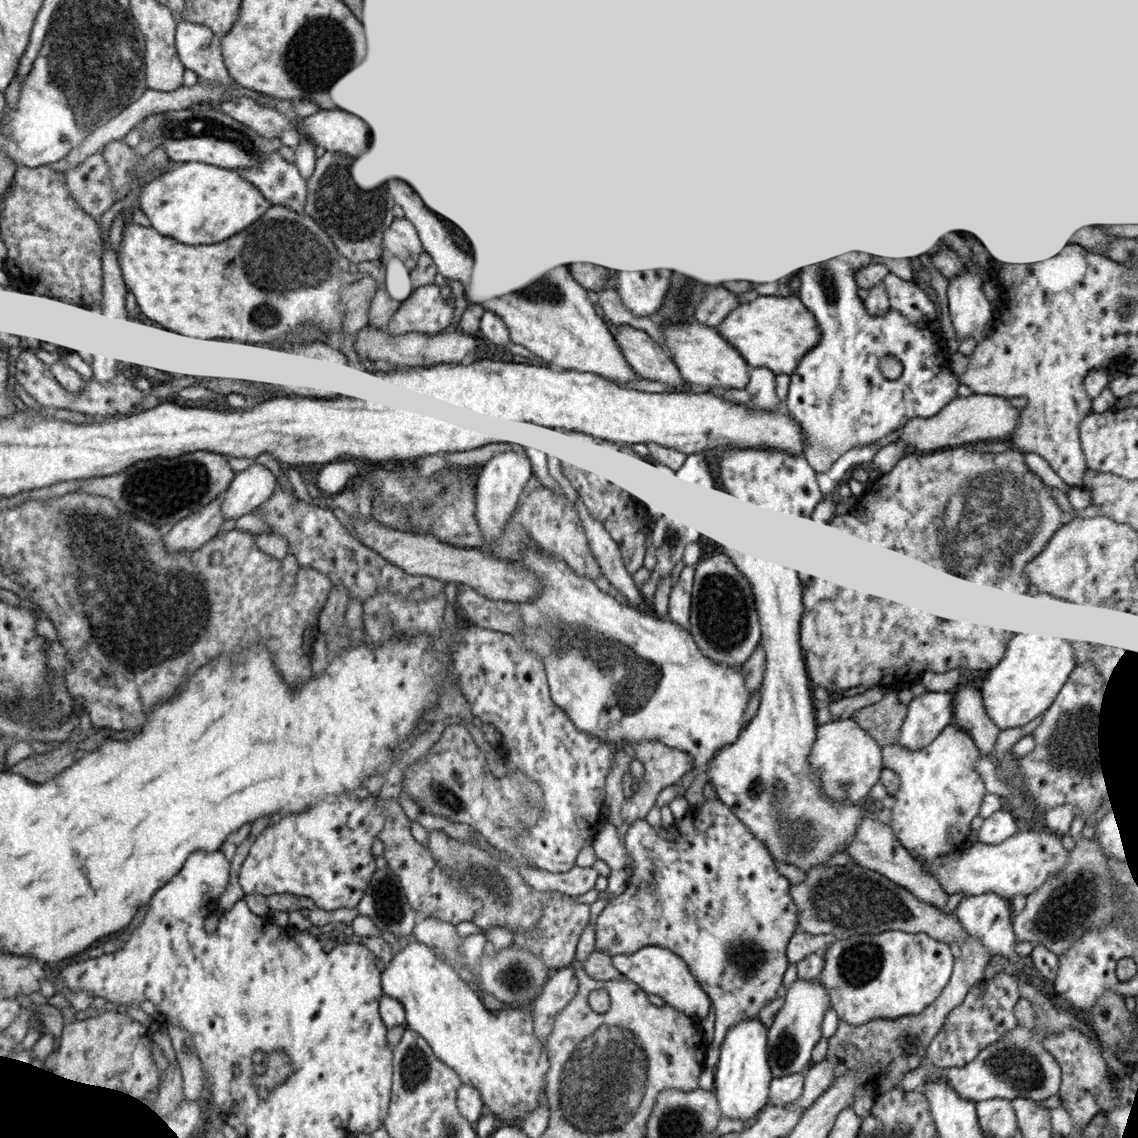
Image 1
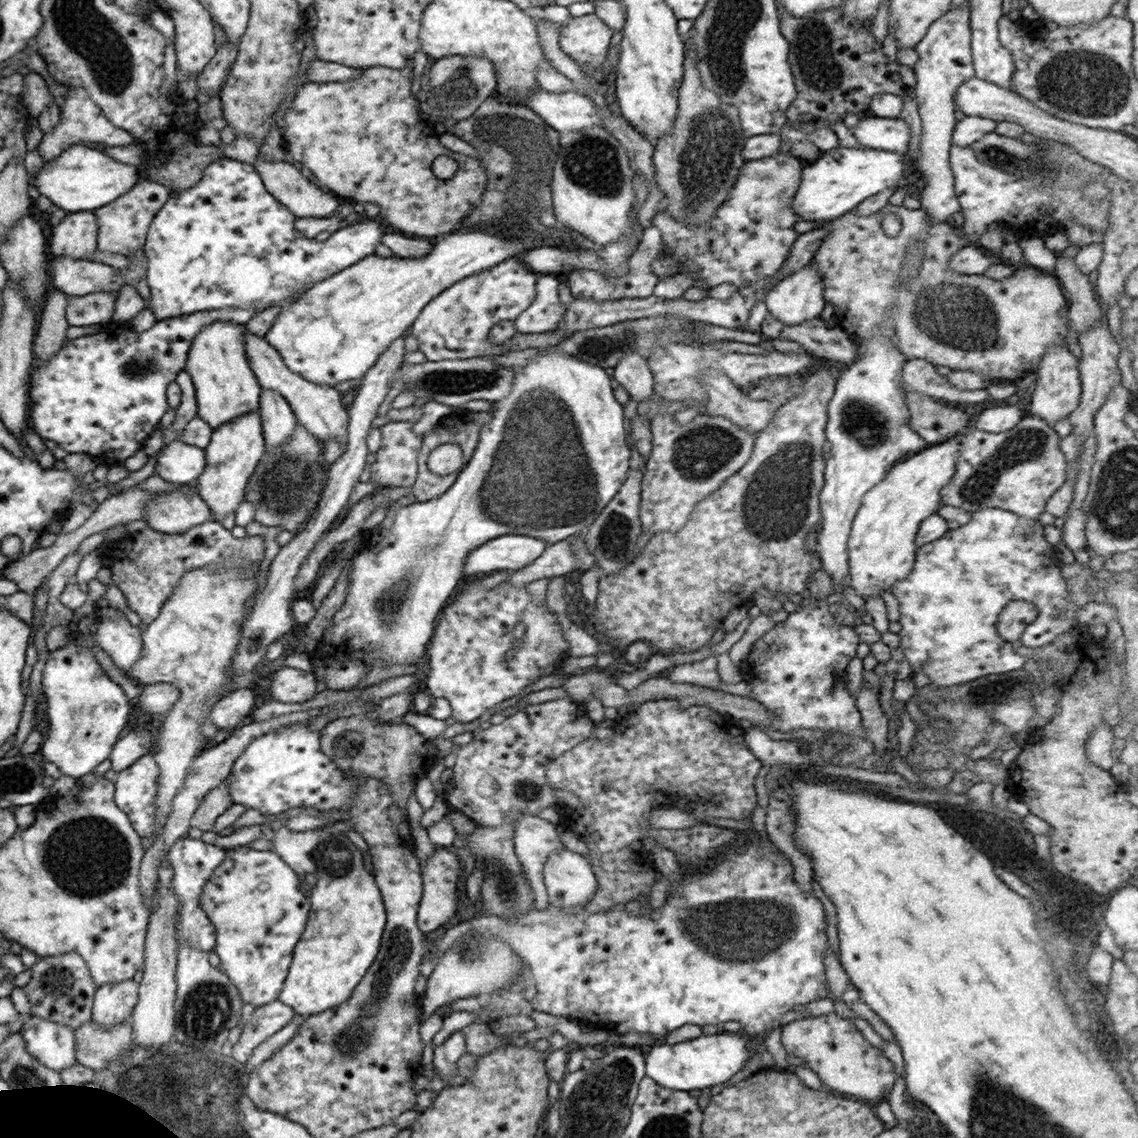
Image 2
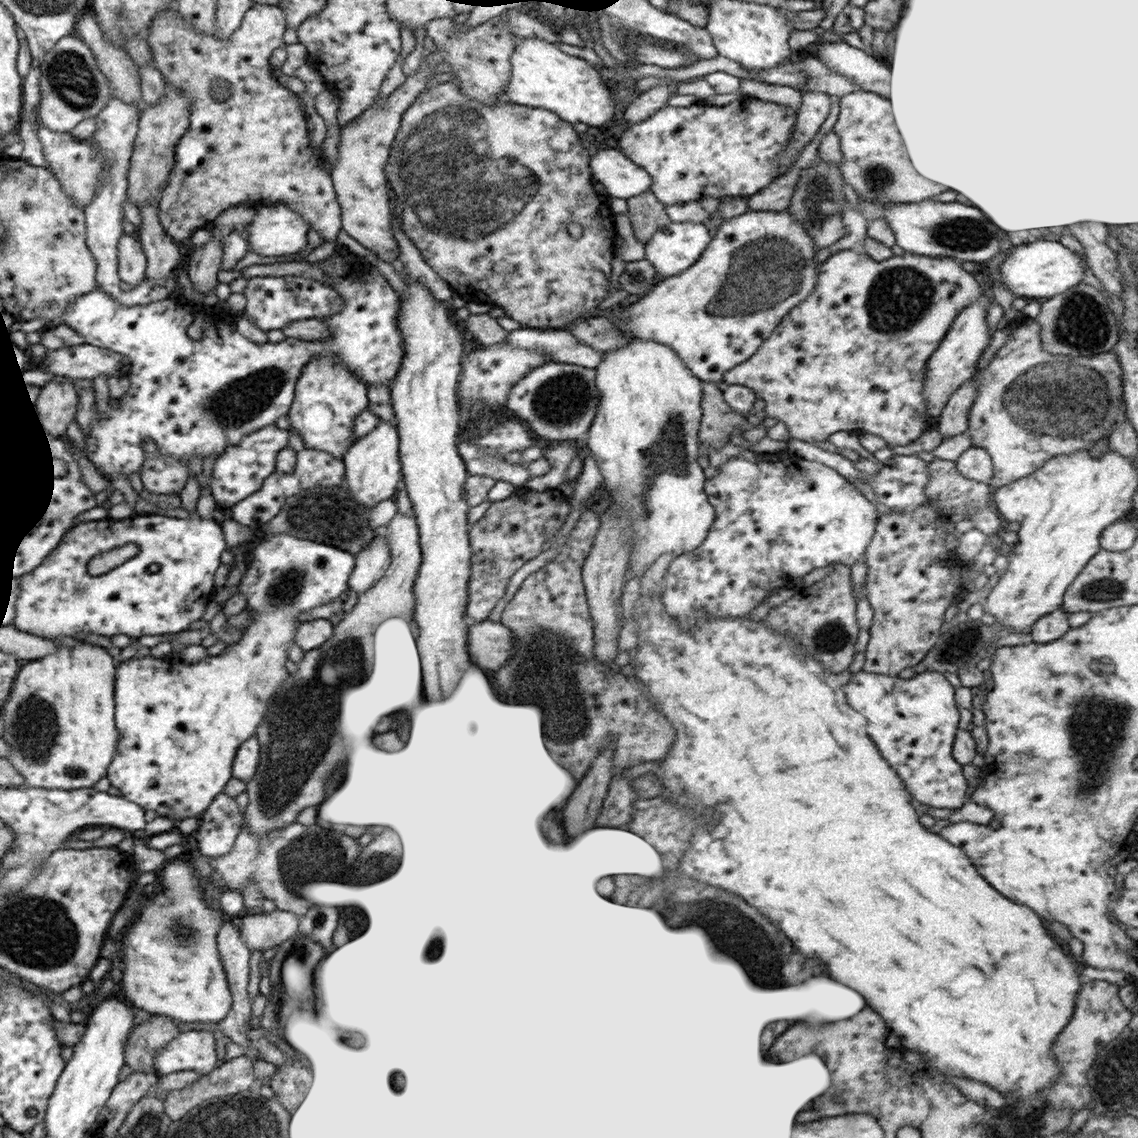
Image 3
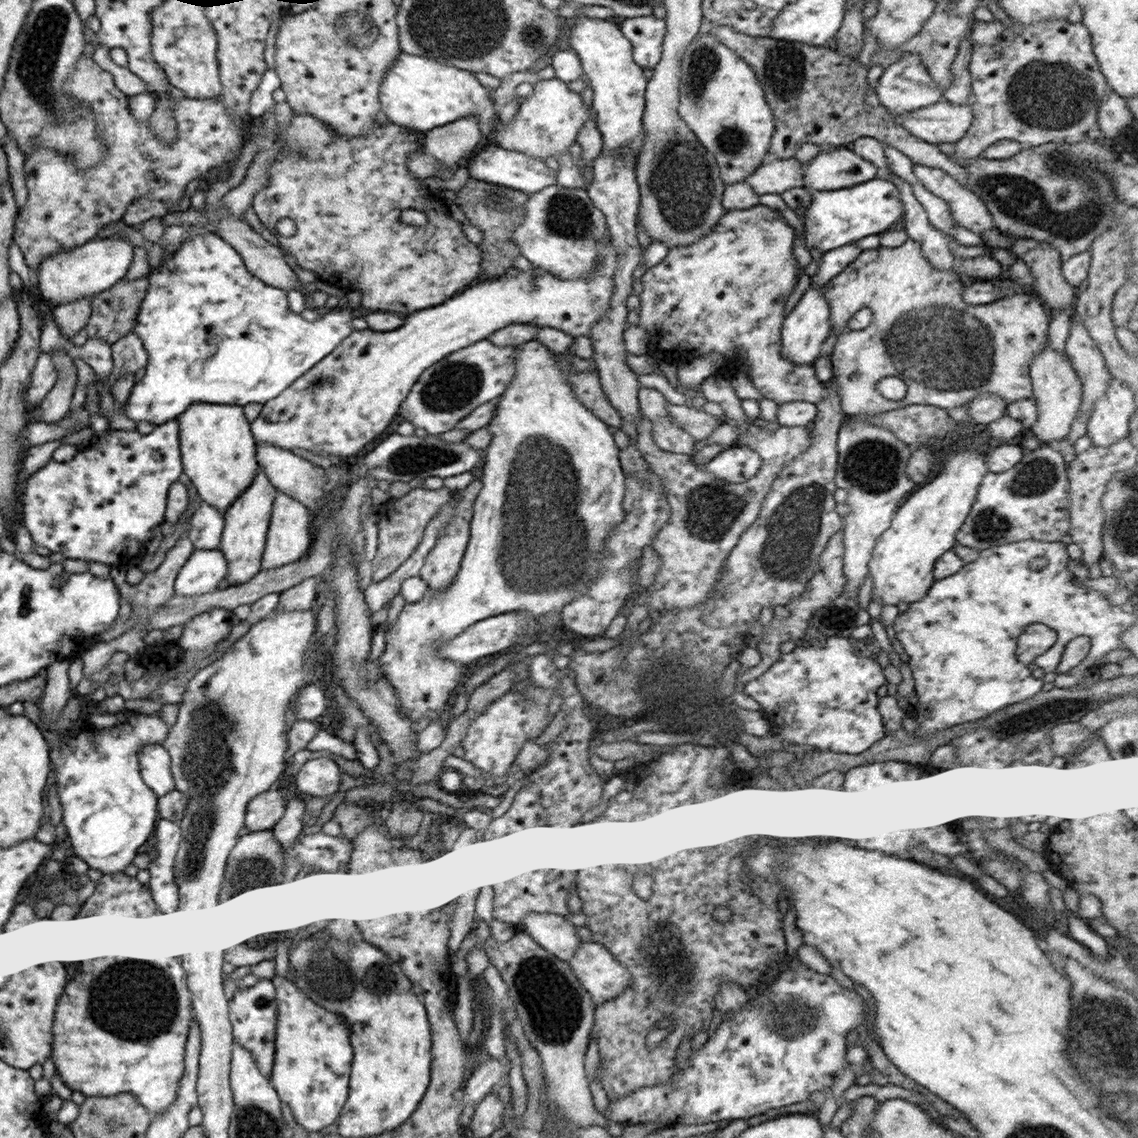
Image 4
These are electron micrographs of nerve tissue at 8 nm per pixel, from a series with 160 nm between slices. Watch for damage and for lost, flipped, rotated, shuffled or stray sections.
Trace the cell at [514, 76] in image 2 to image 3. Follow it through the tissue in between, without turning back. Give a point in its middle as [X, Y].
[543, 77]

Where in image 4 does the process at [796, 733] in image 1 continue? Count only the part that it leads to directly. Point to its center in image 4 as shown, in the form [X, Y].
[349, 399]

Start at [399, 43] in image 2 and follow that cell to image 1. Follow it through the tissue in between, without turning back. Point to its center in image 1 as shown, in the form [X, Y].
[1090, 563]

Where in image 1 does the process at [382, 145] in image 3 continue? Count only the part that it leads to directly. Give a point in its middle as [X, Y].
[975, 418]

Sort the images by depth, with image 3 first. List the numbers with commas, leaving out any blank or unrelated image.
3, 1, 4, 2

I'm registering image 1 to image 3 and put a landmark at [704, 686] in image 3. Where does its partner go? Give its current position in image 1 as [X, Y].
[421, 652]

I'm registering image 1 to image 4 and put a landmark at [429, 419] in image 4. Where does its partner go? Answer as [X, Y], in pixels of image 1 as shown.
[699, 584]

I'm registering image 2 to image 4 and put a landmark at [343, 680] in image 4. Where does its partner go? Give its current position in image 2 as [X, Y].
[322, 590]

